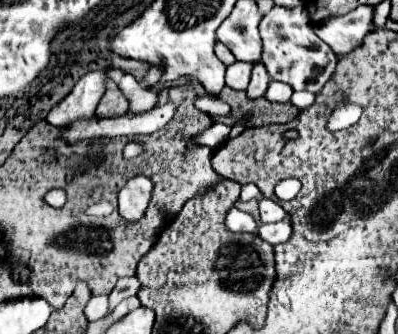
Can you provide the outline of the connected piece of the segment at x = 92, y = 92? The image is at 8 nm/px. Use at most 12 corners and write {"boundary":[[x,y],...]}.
{"boundary":[[111,66],[79,78],[45,120],[65,126],[93,118]]}

